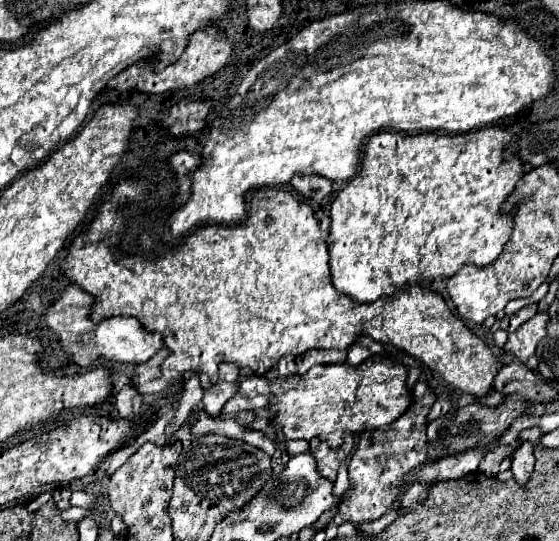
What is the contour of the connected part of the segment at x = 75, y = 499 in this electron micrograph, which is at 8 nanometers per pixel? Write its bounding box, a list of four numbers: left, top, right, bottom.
[70,491,94,509]

